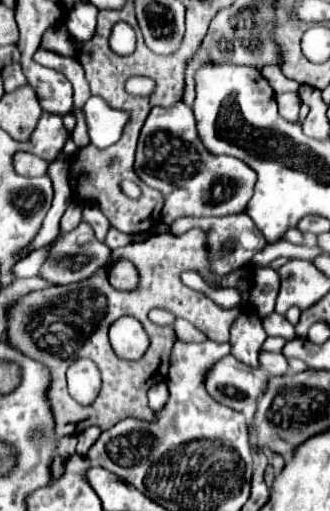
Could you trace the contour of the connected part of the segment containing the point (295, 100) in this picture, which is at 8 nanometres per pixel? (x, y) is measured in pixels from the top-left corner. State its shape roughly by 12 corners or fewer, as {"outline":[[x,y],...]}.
{"outline":[[299,92],[275,97],[278,111],[290,122],[299,122]]}

